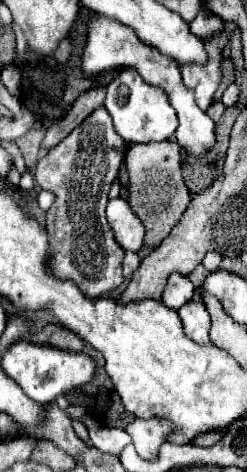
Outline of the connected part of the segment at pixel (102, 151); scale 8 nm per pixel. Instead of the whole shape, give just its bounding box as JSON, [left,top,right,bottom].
[34,107,124,297]

